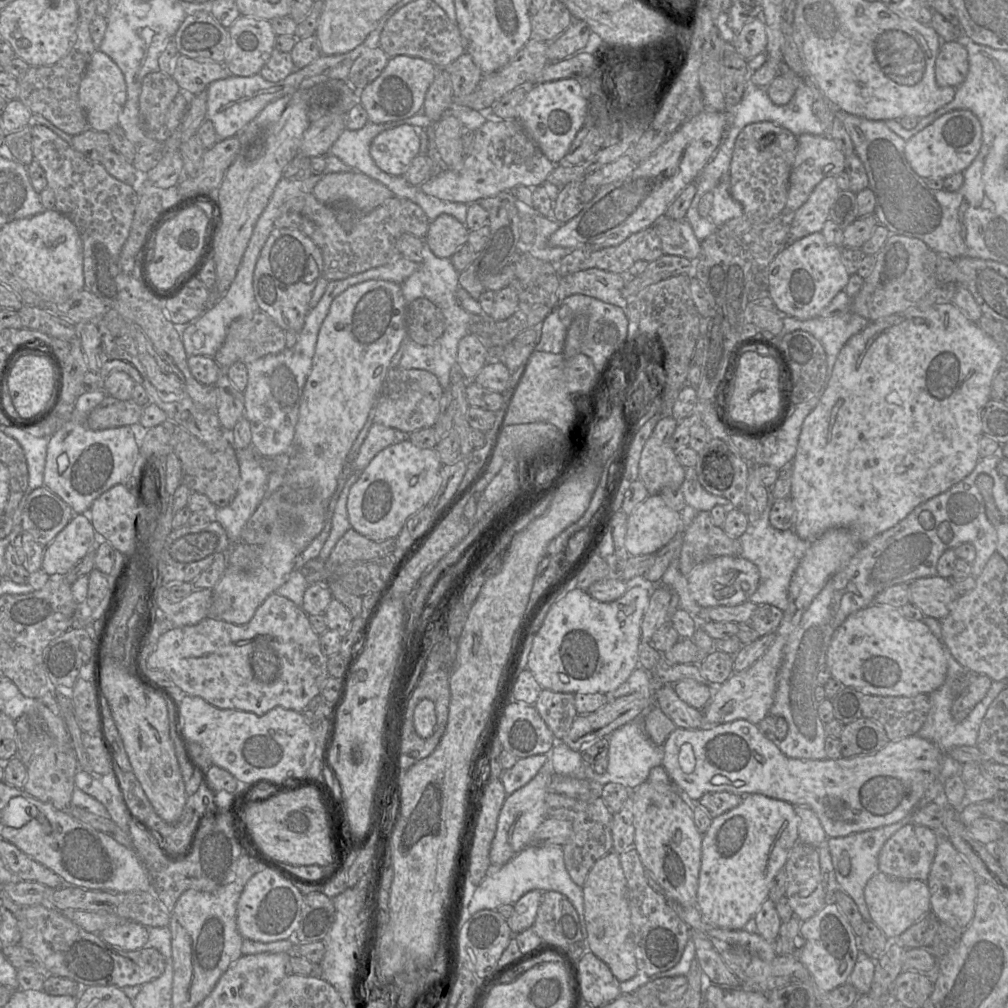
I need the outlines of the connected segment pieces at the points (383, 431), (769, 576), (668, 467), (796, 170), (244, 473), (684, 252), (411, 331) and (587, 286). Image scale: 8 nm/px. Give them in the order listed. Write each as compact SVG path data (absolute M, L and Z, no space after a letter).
M373 423L354 460L353 470L363 471L380 451L396 442L395 438L393 428Z
M768 489L768 504L760 517L750 521L745 532L739 538L741 543L740 556L754 563L760 572L757 590L747 601L760 605L773 605L781 611L788 606L788 590L791 578L804 557L810 542L802 540L793 529L778 530L769 521L769 513L774 503L770 489Z
M672 416L662 417L642 449L638 479L643 482L649 495L659 494L663 488L680 488L684 481L684 467L678 462L674 448L671 446L671 437L677 424L678 421Z
M801 134L797 137L797 150L790 172L784 217L790 217L800 208L809 195L824 178L837 176L845 169L846 156L836 143L826 135Z
M253 446L236 449L236 456L240 466L237 494L230 505L217 508L213 515L213 520L225 529L231 544L241 541L242 529L262 502L269 478Z
M661 218L655 225L664 254L685 257L696 261L701 252L701 242L696 238L686 219Z
M417 298L407 305L405 325L408 337L421 346L432 345L445 329L441 310L427 298Z
M598 268L581 270L560 277L556 306L561 307L562 301L568 296L580 294L618 306L627 315L627 300L622 294L624 285L620 274Z

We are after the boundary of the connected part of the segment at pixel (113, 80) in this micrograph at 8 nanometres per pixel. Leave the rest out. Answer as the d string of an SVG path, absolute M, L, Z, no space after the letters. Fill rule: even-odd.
M96 49L80 82L78 98L90 129L108 132L118 124L119 114L126 102L126 83L117 64L105 53Z

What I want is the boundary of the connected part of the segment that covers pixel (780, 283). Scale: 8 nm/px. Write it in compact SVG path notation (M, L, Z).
M822 232L790 241L766 268L767 287L778 310L799 320L817 317L848 284L850 274L841 258L841 248L827 243Z

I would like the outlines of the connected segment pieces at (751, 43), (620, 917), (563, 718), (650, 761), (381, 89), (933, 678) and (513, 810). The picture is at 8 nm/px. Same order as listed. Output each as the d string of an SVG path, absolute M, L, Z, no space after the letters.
M762 13L744 25L732 44L739 55L746 60L765 52L767 34L765 23L762 20Z
M611 851L596 861L582 888L590 951L608 965L619 982L633 978L638 972L638 968L631 932L627 881L620 864L620 854Z
M542 689L534 706L557 742L568 734L578 715L572 693Z
M644 715L624 724L614 730L608 737L608 767L604 774L597 774L592 765L585 764L585 779L589 780L595 787L603 787L607 783L619 783L629 790L635 790L646 782L650 770L662 765L664 757L663 746L652 742L644 729Z
M391 57L382 73L358 92L357 102L364 107L372 123L381 124L412 117L423 111L425 95L437 68L433 63L418 57Z
M871 604L851 614L838 627L826 654L831 676L845 687L875 696L930 694L946 680L944 644L922 620L910 620L893 606Z
M548 761L528 784L506 797L490 849L490 861L493 866L503 866L531 843L533 834L547 817L545 798L548 791L553 791L550 789L553 775L552 766Z

